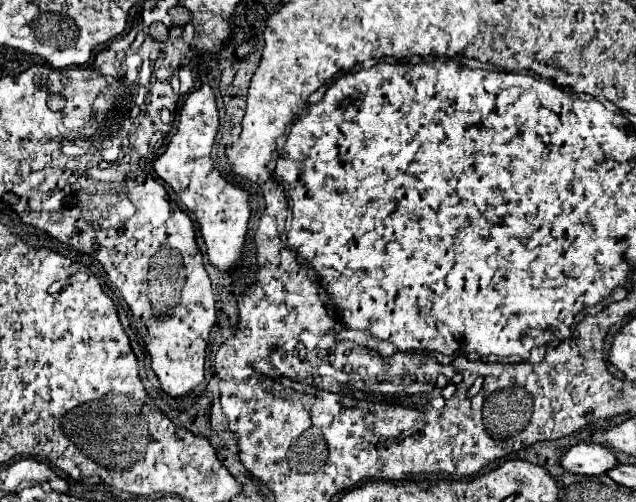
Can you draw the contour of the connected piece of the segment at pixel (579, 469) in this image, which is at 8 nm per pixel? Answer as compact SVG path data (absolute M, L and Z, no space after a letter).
M580 442L580 444L572 446L560 458L560 466L566 472L586 474L586 476L604 474L610 468L614 468L616 464L618 464L618 460L614 458L612 450L608 450L602 444L588 444L588 442Z

